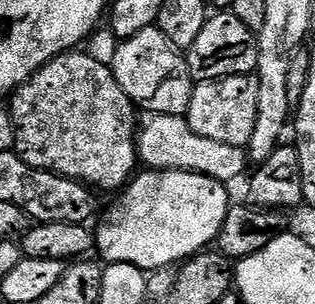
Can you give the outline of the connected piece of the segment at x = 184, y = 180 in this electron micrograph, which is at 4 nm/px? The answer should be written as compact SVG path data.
M146 170L136 174L95 227L95 251L106 264L125 263L144 271L176 266L208 248L218 238L231 206L228 186L209 176L179 170Z

